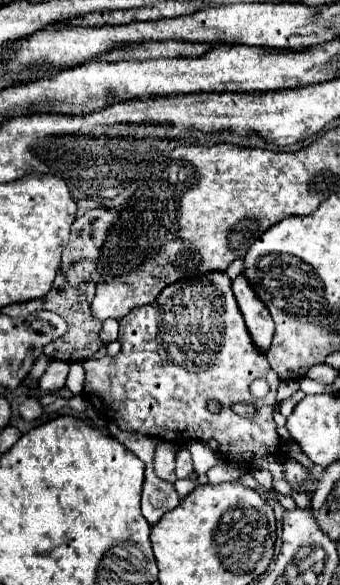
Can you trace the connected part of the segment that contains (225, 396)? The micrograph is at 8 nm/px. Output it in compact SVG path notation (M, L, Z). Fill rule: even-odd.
M206 273L202 277L192 277L186 281L176 281L168 285L154 305L142 305L142 309L134 309L120 321L120 337L122 349L114 357L88 359L84 363L84 397L88 403L100 411L104 417L112 417L122 431L134 431L148 435L158 441L168 441L184 447L194 441L220 441L220 455L232 463L250 463L254 457L278 455L284 461L286 481L294 491L300 491L306 481L310 481L310 471L286 457L280 451L280 437L276 433L276 423L272 419L272 407L276 401L276 389L280 385L278 375L266 365L266 355L254 351L250 345L250 337L246 333L246 323L238 313L238 305L232 293L232 281L226 273ZM254 379L264 379L270 385L266 397L256 399L250 393L250 383ZM210 397L220 399L222 409L218 415L206 409ZM248 401L254 403L258 413L254 419L242 419L232 411L234 403Z

